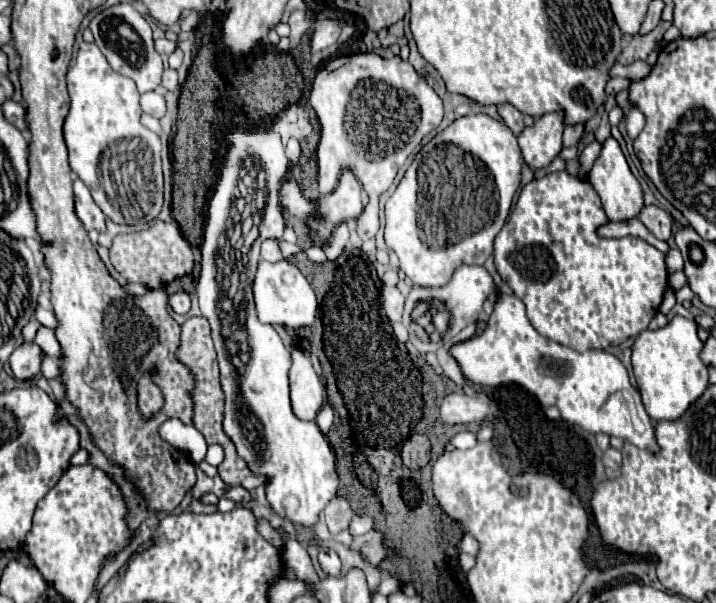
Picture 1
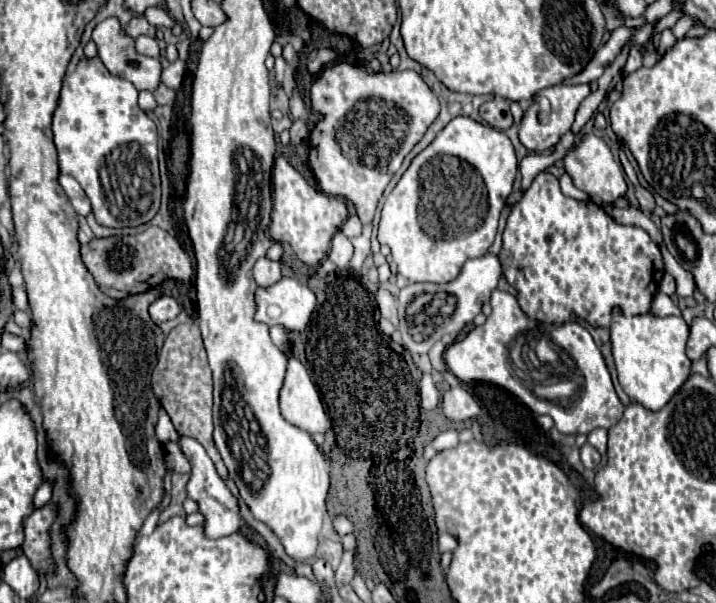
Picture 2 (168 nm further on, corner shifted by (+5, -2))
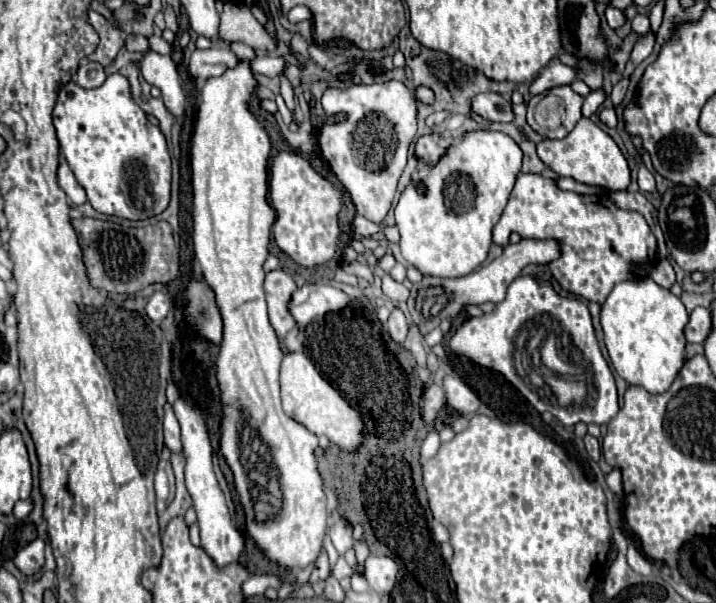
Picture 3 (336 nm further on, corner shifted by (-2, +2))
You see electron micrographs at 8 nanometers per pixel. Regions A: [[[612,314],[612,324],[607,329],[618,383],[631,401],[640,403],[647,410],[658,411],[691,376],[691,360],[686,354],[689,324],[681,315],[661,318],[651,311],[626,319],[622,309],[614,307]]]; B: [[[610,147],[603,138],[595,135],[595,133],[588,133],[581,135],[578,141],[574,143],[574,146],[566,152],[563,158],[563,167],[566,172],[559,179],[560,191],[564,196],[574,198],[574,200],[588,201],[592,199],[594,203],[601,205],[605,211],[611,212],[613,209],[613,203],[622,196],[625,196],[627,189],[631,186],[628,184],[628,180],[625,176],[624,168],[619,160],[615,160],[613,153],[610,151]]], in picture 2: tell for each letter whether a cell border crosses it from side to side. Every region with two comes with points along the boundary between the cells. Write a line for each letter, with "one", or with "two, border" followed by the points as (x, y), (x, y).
A: one
B: two, border (564, 173), (575, 187), (585, 191), (590, 198)

